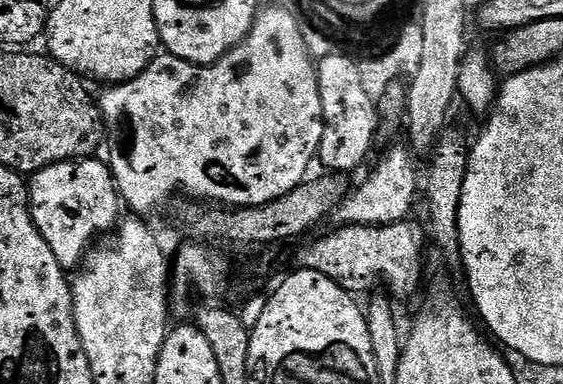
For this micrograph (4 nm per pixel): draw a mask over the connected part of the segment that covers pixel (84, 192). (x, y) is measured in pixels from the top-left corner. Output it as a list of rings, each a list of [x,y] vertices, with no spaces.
[[[99,159],[59,161],[37,171],[29,181],[33,223],[45,243],[49,243],[53,255],[57,255],[57,263],[67,271],[74,270],[96,238],[110,234],[121,220],[121,198],[115,188],[115,179],[104,162],[102,165],[95,160]]]

